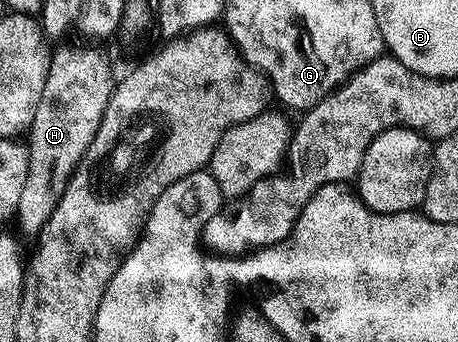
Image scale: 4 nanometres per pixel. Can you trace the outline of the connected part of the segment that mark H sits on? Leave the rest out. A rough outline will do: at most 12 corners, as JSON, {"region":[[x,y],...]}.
{"region":[[54,49],[16,214],[41,234],[116,88],[98,49]]}

